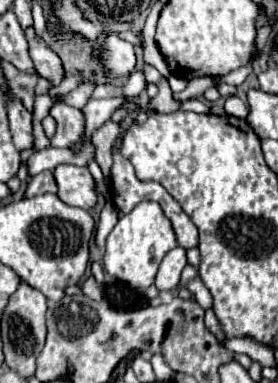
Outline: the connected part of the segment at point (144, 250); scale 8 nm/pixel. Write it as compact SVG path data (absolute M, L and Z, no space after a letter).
M155 201L139 203L131 213L119 217L117 225L107 237L103 267L109 276L137 290L145 290L153 283L159 263L169 249L177 247L175 231Z

